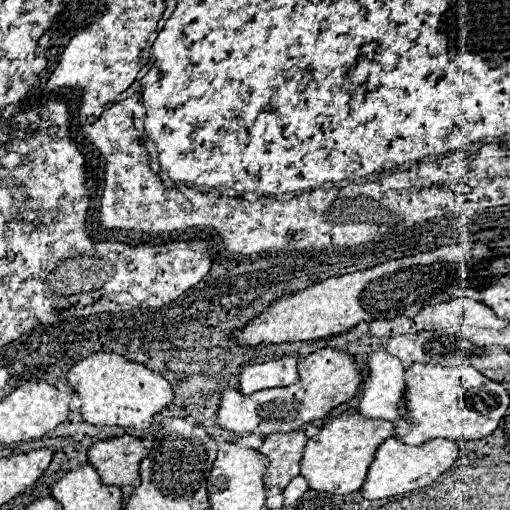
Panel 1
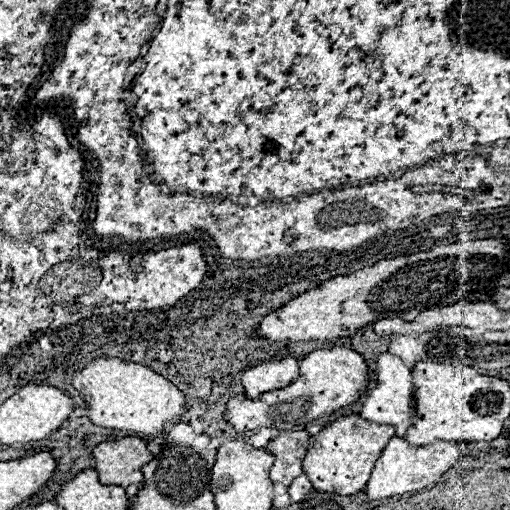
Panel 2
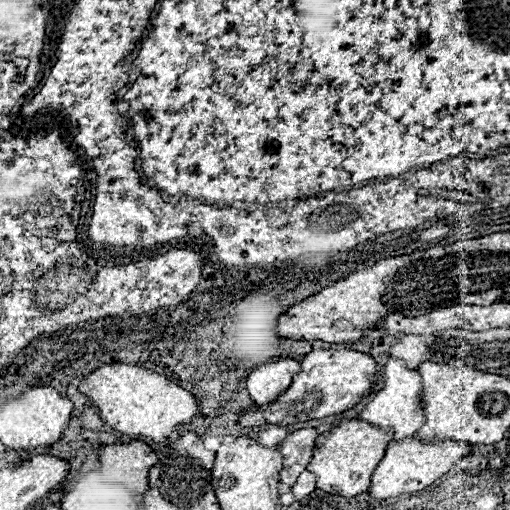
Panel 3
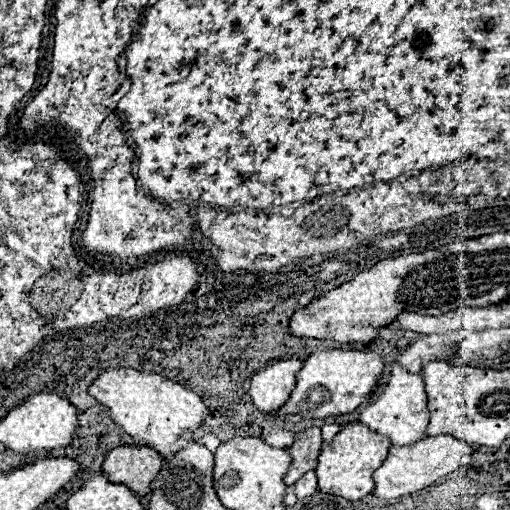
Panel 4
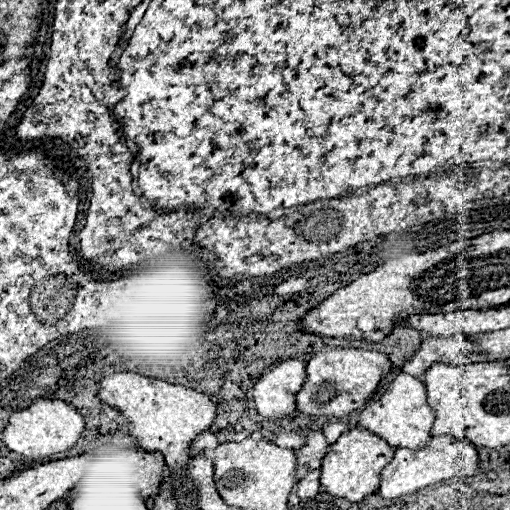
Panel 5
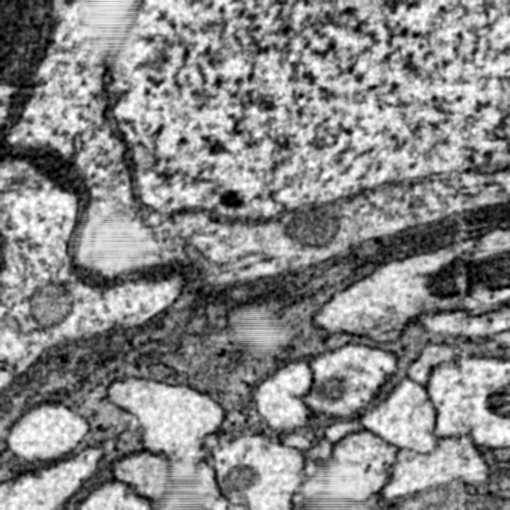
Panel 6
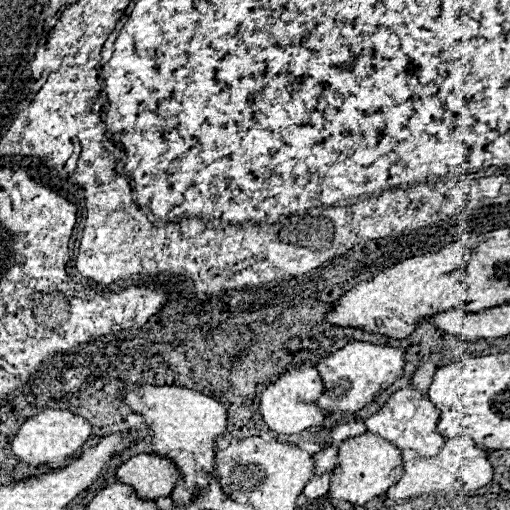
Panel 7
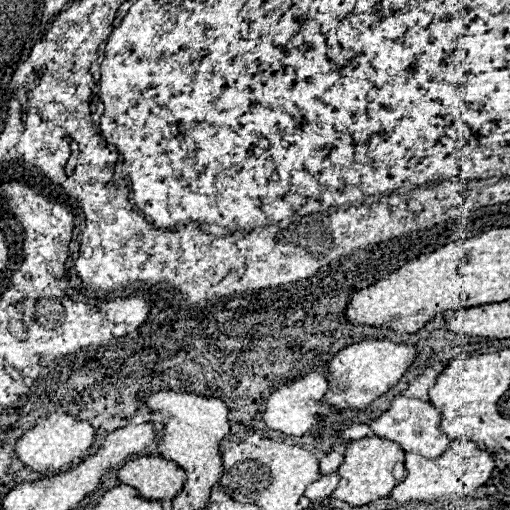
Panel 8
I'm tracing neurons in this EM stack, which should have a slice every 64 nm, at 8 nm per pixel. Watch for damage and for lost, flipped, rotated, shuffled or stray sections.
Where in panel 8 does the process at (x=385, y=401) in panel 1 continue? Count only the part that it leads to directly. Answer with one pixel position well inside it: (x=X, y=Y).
(x=415, y=425)

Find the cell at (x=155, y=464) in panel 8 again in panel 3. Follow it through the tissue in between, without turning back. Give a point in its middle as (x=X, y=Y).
(x=124, y=464)

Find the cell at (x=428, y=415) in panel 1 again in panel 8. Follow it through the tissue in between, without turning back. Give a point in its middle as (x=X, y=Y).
(x=509, y=400)

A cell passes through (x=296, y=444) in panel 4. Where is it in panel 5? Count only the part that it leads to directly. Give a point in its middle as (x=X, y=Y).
(x=309, y=457)

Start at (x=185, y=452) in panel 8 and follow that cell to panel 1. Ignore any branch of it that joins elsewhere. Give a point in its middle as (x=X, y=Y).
(x=116, y=393)

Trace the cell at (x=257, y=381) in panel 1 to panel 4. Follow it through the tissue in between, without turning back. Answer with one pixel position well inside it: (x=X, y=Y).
(x=270, y=388)

